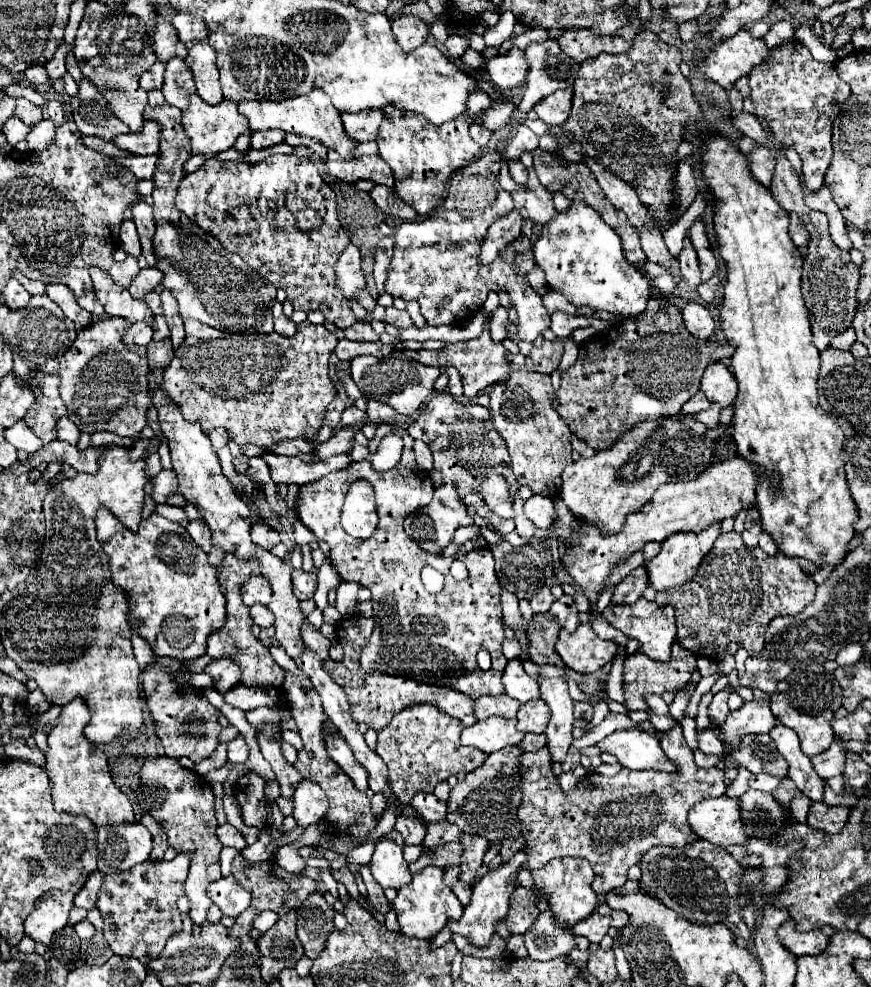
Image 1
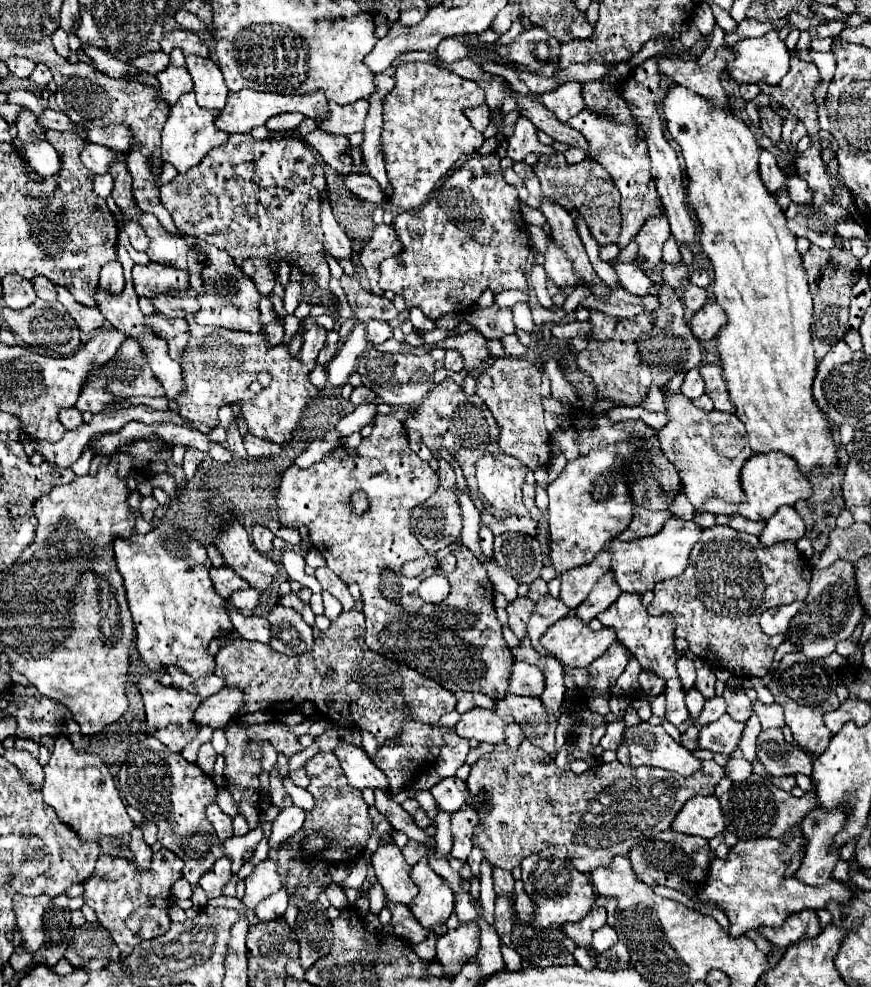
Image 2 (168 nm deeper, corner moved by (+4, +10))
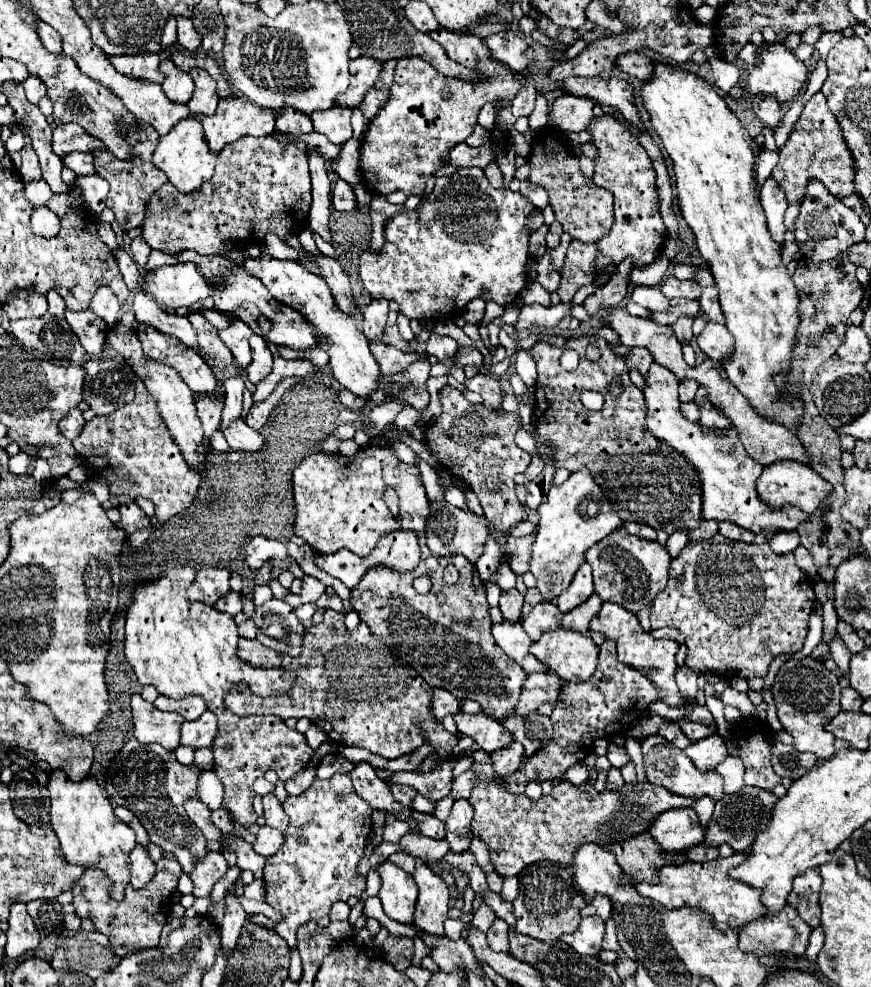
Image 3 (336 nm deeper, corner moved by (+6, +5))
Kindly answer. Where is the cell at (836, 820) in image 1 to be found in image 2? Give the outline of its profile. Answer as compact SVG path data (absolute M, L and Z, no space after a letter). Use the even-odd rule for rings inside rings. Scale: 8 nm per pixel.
M811 810L801 822L801 832L807 836L807 854L803 858L801 868L797 870L797 880L807 886L821 886L831 878L831 870L839 860L839 852L835 852L833 836L843 828L843 812L821 812Z

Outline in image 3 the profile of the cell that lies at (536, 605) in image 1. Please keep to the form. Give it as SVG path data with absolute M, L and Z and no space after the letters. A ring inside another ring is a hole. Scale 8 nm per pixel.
M527 589L527 593L525 593L525 605L523 605L523 617L531 611L531 607L535 607L541 601L543 601L543 597L541 597L539 589Z

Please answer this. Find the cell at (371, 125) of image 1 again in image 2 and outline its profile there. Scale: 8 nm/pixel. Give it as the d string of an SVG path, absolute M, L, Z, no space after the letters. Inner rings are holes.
M357 100L355 104L339 106L335 102L329 102L329 114L327 118L315 120L319 130L327 134L343 134L351 136L355 132L363 132L363 120L367 116L369 102L367 100Z

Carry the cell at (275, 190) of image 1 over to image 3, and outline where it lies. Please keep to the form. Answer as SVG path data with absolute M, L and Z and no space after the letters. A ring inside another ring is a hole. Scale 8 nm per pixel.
M241 137L225 145L217 157L211 181L191 193L179 193L165 183L147 203L143 239L151 249L179 253L193 249L199 255L227 255L235 249L259 245L267 233L287 229L285 235L307 227L311 183L307 154L267 137Z

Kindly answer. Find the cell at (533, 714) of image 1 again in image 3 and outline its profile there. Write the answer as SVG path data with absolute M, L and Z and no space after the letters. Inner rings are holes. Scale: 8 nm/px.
M513 741L509 747L491 753L491 763L497 769L497 775L501 777L513 775L519 769L521 759L523 759L523 745L519 741Z

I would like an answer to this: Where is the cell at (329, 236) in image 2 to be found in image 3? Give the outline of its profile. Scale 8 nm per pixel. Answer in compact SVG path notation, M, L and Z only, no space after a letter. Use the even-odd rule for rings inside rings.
M309 149L309 171L311 171L311 185L313 185L313 201L311 201L311 213L309 213L309 229L313 233L317 233L321 239L331 241L331 233L329 233L331 183L327 179L325 159L315 149Z

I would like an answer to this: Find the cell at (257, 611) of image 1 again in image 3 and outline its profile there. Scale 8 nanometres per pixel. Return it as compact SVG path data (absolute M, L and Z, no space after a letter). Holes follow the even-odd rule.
M229 591L225 597L221 597L221 601L217 601L215 609L223 611L223 613L229 613L229 615L237 615L237 613L243 611L243 595L235 593L235 591Z

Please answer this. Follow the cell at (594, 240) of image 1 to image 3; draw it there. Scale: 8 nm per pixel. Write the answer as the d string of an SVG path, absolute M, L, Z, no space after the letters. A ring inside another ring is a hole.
M635 285L631 291L631 299L651 311L663 311L665 307L669 307L669 299L665 299L659 291L657 285L647 287L647 285Z

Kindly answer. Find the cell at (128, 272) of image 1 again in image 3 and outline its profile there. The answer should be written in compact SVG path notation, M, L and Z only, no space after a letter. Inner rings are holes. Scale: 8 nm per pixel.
M99 287L93 295L93 301L91 301L91 309L107 323L107 325L115 325L117 323L117 315L121 311L121 303L117 299L117 295L107 287Z

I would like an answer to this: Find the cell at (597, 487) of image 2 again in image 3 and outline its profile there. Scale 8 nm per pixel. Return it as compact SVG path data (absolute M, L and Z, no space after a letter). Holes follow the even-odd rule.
M585 467L571 473L563 485L551 485L547 501L541 503L537 511L539 525L531 549L531 573L537 579L537 589L541 591L543 599L551 601L569 587L577 569L585 563L585 551L617 531L623 521L613 511L609 499L603 495L601 487Z

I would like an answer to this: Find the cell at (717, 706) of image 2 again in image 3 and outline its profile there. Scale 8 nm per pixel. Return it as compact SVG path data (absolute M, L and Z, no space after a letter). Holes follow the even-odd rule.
M681 721L681 731L691 739L691 741L699 741L703 737L709 737L711 733L715 733L715 725L705 725L705 723L693 723L693 721Z

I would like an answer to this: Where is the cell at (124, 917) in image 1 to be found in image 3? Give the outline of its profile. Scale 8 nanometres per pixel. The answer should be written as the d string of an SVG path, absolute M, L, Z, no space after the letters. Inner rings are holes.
M161 857L155 863L157 871L153 879L147 883L147 887L135 891L131 885L125 887L125 899L117 901L111 897L111 879L101 869L87 869L83 877L73 887L73 905L75 913L79 917L87 917L93 921L95 929L109 937L109 941L115 945L115 953L119 957L125 957L127 953L133 953L137 949L149 949L159 945L159 935L167 923L165 915L165 901L169 895L177 889L177 881L181 875L181 865L177 859Z

